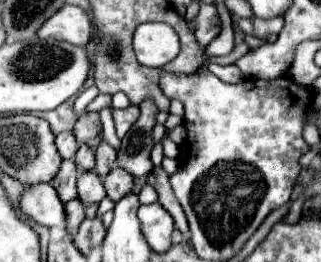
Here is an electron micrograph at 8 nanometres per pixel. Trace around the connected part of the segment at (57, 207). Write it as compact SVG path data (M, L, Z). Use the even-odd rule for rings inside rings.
M52 184L26 186L22 194L22 210L42 226L66 228L64 202L58 198Z

